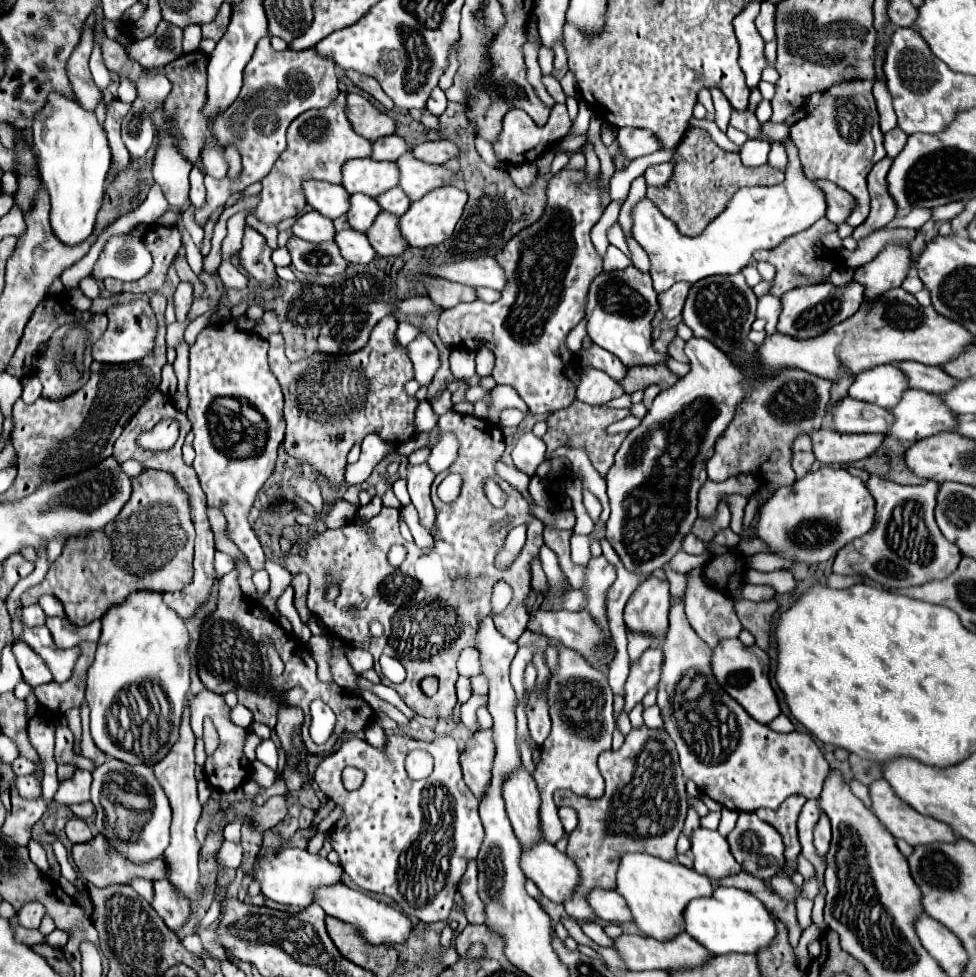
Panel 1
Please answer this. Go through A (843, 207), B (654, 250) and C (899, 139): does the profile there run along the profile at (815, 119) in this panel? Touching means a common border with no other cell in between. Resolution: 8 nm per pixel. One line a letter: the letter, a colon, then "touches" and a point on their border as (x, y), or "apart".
A: touches (841, 189)
B: touches (799, 158)
C: touches (883, 144)

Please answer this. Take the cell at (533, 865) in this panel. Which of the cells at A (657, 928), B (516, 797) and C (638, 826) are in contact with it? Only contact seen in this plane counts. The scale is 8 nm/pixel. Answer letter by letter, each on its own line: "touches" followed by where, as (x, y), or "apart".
A: apart
B: touches (532, 843)
C: touches (578, 875)

